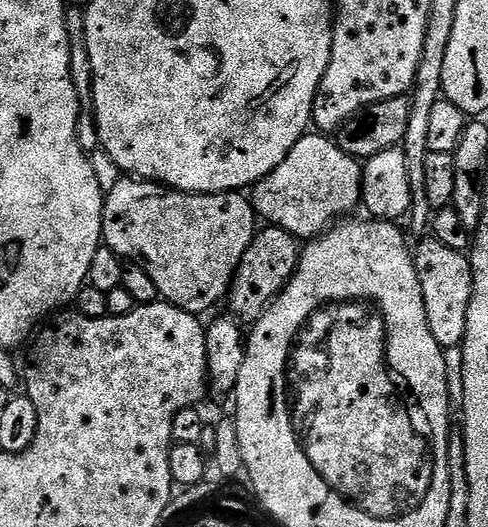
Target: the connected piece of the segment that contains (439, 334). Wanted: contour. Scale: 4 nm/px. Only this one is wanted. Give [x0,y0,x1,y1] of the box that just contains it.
[414,236,472,348]

